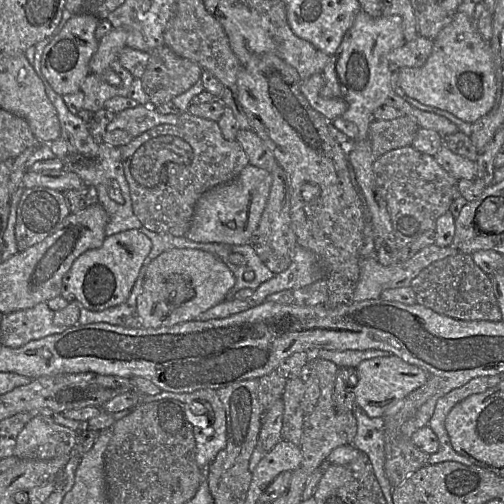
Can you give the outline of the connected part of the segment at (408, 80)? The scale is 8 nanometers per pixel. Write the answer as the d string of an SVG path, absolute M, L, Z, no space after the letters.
M457 12L453 20L433 39L433 48L422 67L398 68L399 85L404 93L421 102L450 112L462 121L474 123L486 115L493 107L496 97L495 66L489 41L479 34L475 21L465 13Z

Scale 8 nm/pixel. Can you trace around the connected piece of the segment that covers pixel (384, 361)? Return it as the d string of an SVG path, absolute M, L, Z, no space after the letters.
M390 355L362 361L354 370L355 404L370 418L384 417L410 393L422 387L428 373L415 365Z

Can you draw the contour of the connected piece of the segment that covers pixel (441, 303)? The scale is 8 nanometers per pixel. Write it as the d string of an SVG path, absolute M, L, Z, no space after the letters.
M457 254L433 262L412 280L410 287L418 304L438 314L465 321L501 320L490 276L475 264L469 254Z

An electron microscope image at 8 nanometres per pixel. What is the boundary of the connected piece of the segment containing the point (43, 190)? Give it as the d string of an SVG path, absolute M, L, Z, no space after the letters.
M47 187L25 188L17 206L18 251L24 251L54 233L70 213L63 192Z

